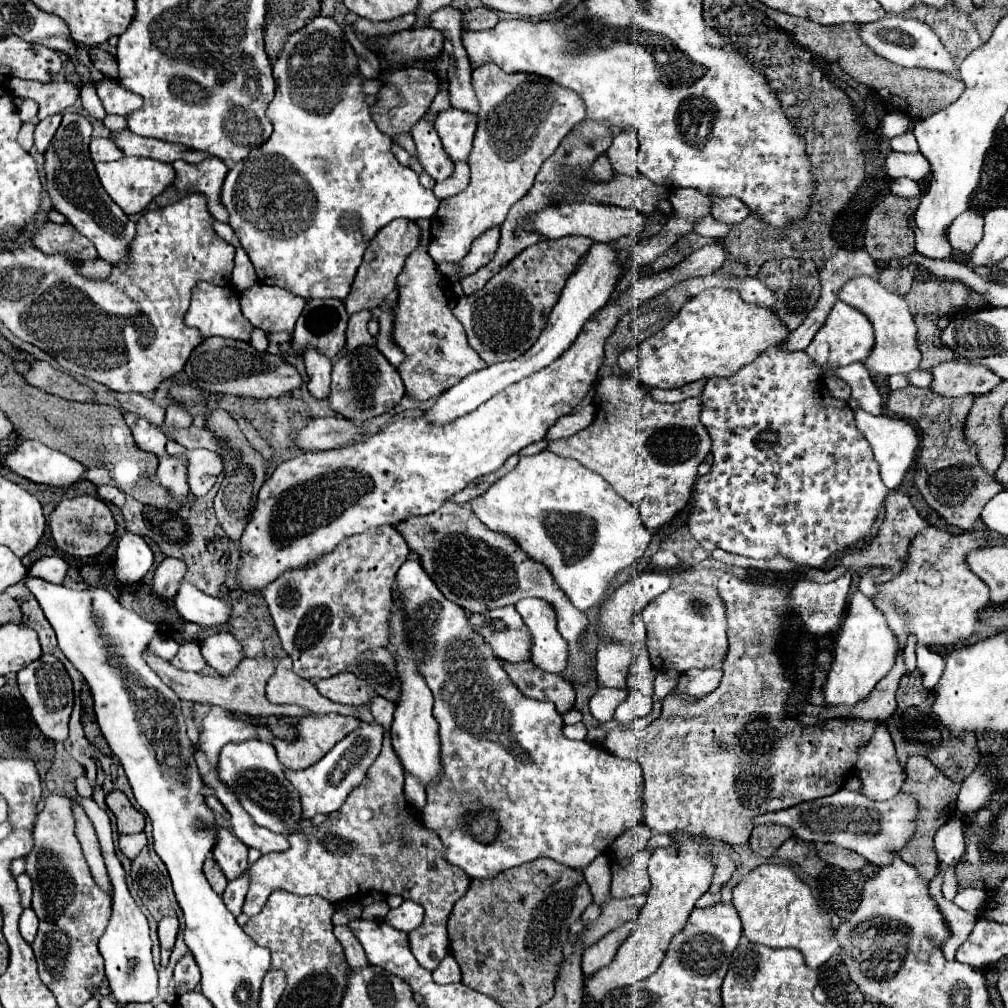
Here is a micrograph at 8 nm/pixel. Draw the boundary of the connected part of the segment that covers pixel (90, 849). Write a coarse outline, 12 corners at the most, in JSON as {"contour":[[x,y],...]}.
{"contour":[[74,798],[76,836],[96,884],[110,894],[112,884],[100,842],[84,808]]}

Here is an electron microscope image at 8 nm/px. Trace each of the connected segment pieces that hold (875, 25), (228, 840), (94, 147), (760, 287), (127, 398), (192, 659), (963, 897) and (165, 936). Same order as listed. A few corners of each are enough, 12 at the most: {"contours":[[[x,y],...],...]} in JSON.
{"contours":[[[920,20],[860,24],[874,54],[906,68],[954,74],[944,44]],[[218,828],[214,858],[226,880],[248,870],[248,846]],[[92,138],[94,162],[114,162],[124,154],[108,138]],[[742,278],[740,296],[774,310],[776,298],[758,278]],[[116,394],[126,412],[164,432],[164,408],[144,394]],[[182,644],[172,664],[180,670],[202,672],[206,660],[200,646]],[[965,888],[953,903],[978,916],[986,904],[986,892]],[[178,918],[158,922],[162,966],[168,964],[178,934]]]}

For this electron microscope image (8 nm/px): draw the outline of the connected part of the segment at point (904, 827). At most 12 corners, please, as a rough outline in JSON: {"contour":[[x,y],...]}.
{"contour":[[836,794],[754,818],[890,864],[914,836],[908,794]]}

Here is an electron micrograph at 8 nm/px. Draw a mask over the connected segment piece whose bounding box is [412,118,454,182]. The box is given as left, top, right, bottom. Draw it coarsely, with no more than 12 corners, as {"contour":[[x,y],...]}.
{"contour":[[426,118],[414,126],[418,158],[436,182],[450,178],[452,160],[444,156],[434,126]]}

